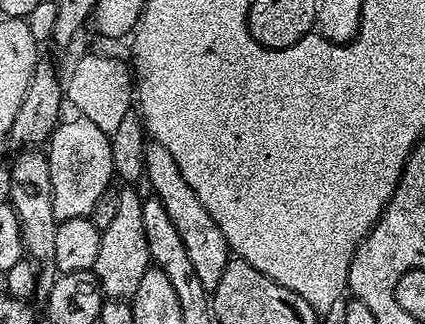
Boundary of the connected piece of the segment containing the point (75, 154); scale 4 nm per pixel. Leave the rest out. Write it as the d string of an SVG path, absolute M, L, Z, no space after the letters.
M75 115L74 118L75 120L63 119L48 141L52 206L54 217L60 222L81 216L89 217L92 206L96 206L100 194L104 194L104 190L111 187L116 176L109 135L82 115Z

